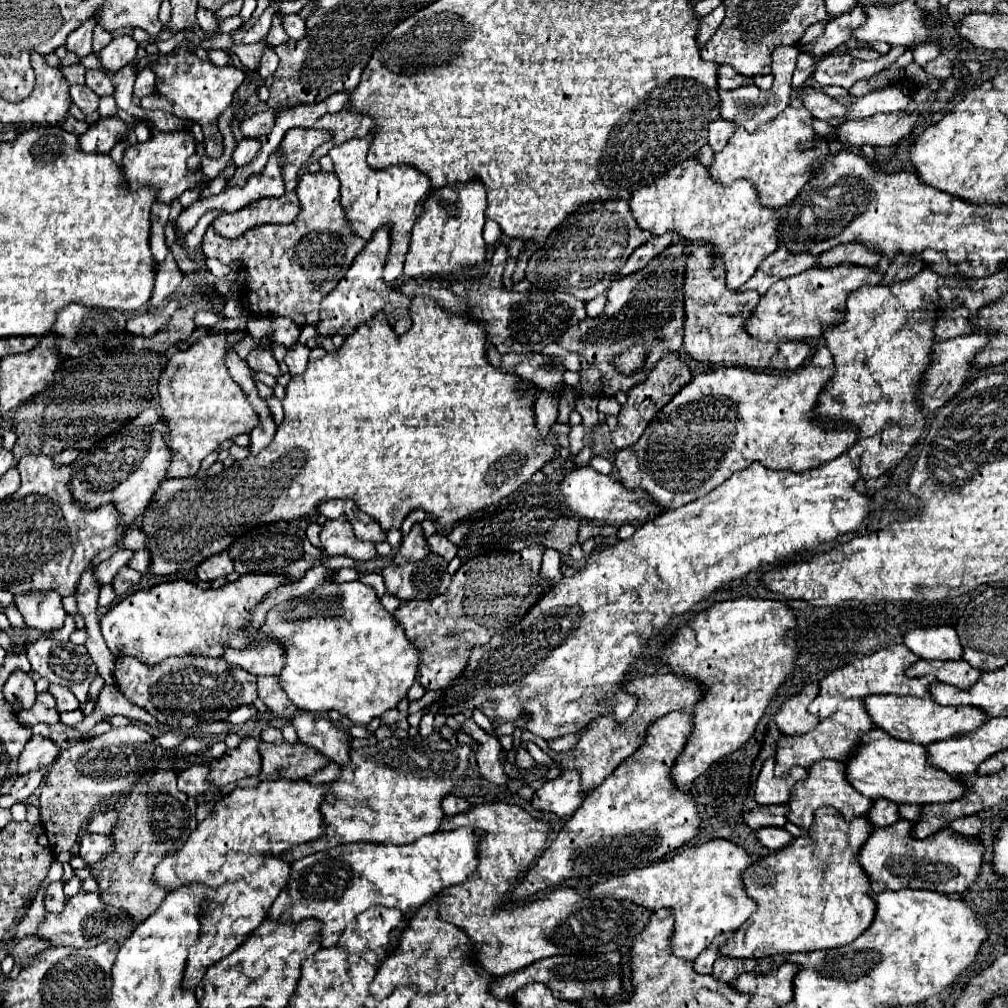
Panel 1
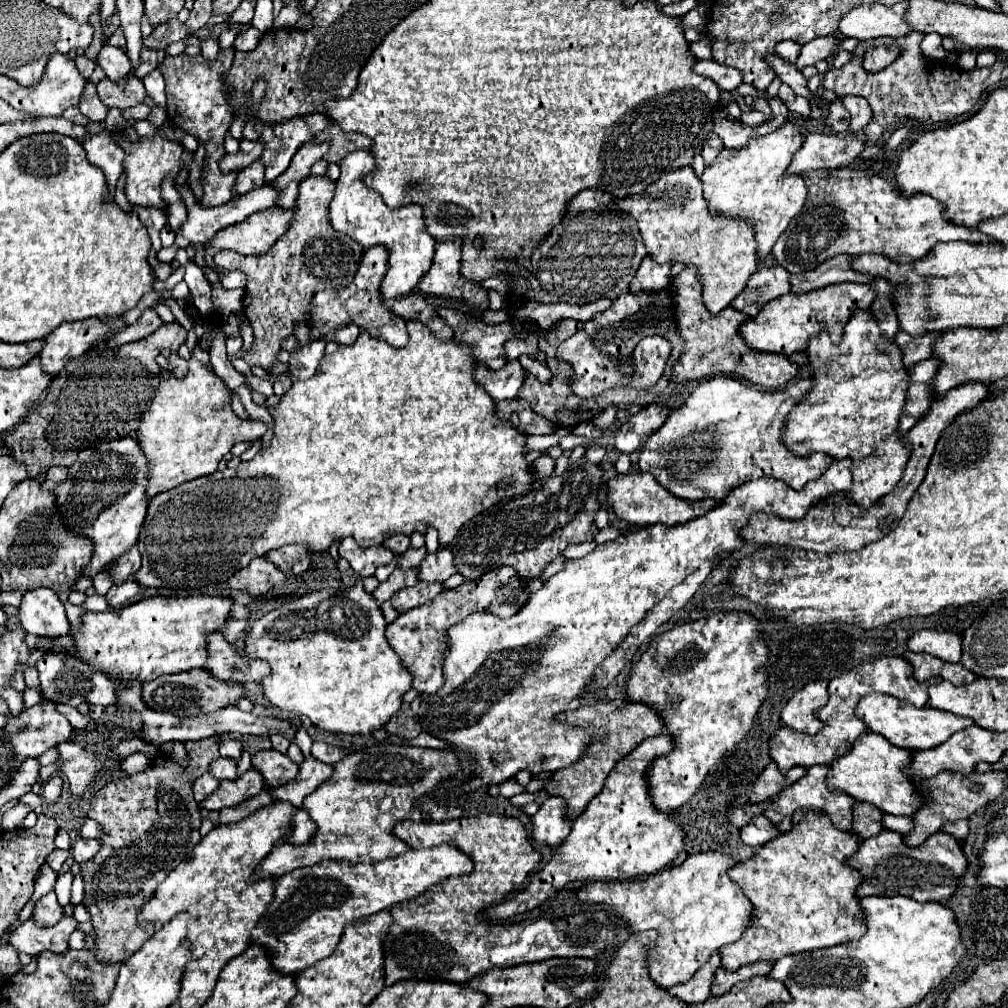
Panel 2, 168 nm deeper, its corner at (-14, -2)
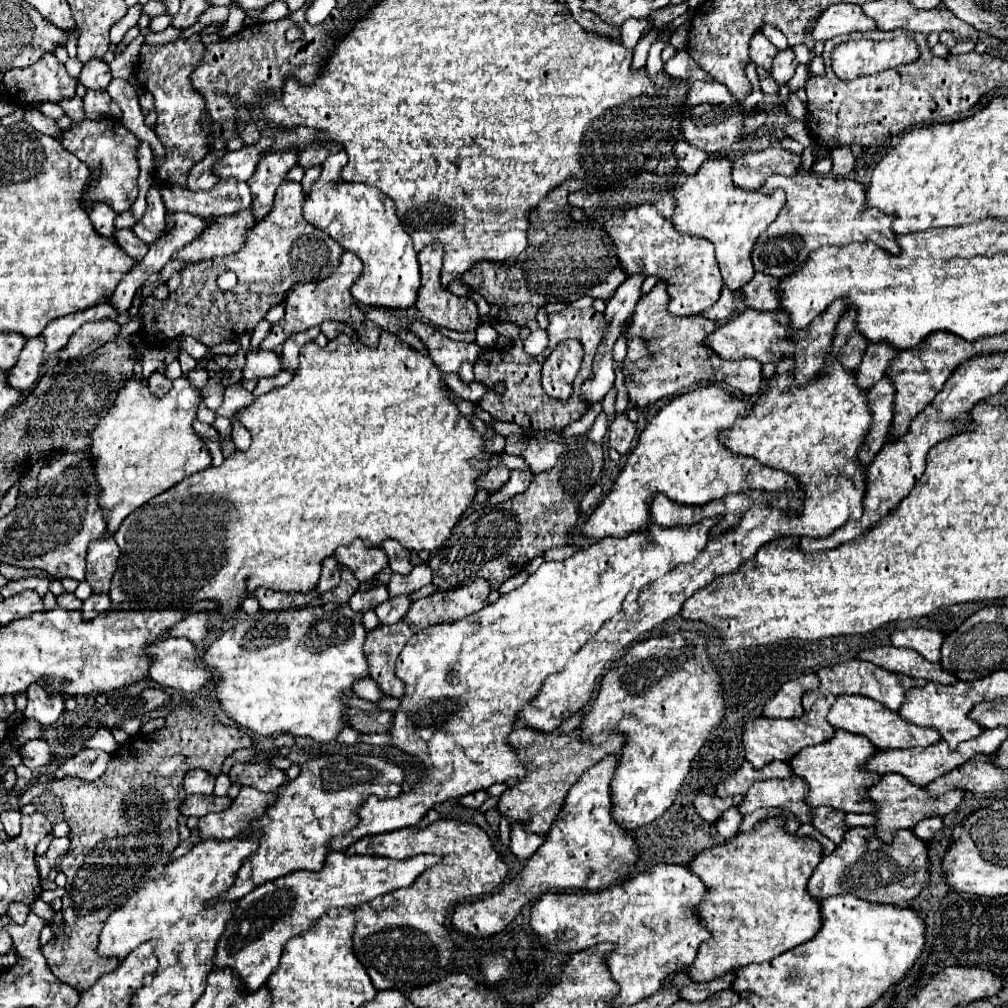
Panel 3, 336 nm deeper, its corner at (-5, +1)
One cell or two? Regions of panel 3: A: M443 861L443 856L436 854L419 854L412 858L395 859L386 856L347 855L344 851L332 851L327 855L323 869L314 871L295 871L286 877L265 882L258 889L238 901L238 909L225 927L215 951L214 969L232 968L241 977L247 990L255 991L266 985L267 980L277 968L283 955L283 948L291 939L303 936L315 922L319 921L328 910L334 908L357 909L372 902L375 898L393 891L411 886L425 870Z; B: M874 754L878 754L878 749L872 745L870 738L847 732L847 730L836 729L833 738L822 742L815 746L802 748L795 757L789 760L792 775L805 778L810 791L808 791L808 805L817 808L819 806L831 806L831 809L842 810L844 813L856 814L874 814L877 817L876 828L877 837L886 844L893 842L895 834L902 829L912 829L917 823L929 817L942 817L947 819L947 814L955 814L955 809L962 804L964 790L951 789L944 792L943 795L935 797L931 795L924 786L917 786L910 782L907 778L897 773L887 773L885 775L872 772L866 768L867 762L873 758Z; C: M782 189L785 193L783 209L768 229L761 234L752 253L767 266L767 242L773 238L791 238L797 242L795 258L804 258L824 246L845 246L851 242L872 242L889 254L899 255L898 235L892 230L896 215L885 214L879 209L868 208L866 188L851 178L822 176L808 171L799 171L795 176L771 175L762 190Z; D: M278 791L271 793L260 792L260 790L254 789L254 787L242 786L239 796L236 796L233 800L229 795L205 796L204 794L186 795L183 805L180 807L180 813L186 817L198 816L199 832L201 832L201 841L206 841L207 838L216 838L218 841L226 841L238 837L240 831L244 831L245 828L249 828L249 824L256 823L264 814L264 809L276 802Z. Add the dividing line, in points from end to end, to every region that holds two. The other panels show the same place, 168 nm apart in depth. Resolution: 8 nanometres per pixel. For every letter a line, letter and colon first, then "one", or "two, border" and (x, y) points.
A: one
B: two, border (882, 775), (867, 791), (867, 796), (875, 805), (874, 813)
C: one
D: two, border (233, 800), (225, 809), (205, 813), (199, 818)

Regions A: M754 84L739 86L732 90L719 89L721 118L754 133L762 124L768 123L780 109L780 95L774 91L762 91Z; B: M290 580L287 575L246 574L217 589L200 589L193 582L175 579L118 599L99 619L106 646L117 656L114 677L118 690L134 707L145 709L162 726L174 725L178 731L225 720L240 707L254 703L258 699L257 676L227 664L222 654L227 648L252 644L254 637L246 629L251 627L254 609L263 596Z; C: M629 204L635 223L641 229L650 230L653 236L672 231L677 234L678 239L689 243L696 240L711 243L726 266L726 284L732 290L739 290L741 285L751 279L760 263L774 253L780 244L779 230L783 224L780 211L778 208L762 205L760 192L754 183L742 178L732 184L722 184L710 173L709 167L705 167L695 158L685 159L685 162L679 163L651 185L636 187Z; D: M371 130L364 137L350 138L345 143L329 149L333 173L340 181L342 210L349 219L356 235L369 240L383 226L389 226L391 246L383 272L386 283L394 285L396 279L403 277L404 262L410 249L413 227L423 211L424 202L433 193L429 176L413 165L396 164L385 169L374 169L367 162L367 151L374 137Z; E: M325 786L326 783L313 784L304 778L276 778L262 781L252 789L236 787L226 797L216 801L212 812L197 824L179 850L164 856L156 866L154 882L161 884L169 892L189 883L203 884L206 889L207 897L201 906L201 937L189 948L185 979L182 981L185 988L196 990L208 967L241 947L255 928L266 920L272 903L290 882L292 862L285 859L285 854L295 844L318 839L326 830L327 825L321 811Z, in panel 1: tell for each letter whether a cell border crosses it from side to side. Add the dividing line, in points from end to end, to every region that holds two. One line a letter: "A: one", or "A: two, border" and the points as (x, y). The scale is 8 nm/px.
A: one
B: two, border (117, 656), (135, 656), (147, 664), (160, 662), (171, 655), (188, 653), (221, 658)
C: one
D: one
E: one

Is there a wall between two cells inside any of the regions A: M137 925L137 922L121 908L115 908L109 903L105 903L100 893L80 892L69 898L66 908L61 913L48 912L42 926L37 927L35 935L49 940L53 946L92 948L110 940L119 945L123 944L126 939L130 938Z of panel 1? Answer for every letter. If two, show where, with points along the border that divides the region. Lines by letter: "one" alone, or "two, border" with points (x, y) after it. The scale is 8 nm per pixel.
A: one

